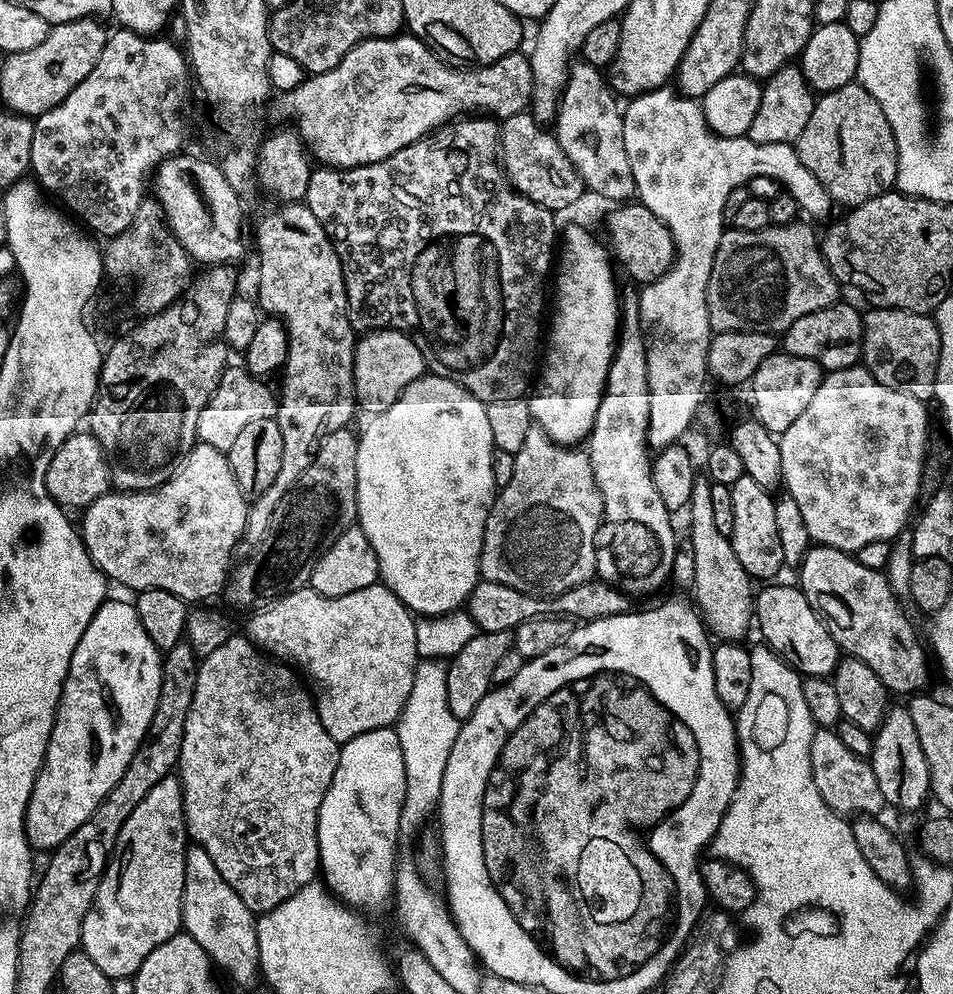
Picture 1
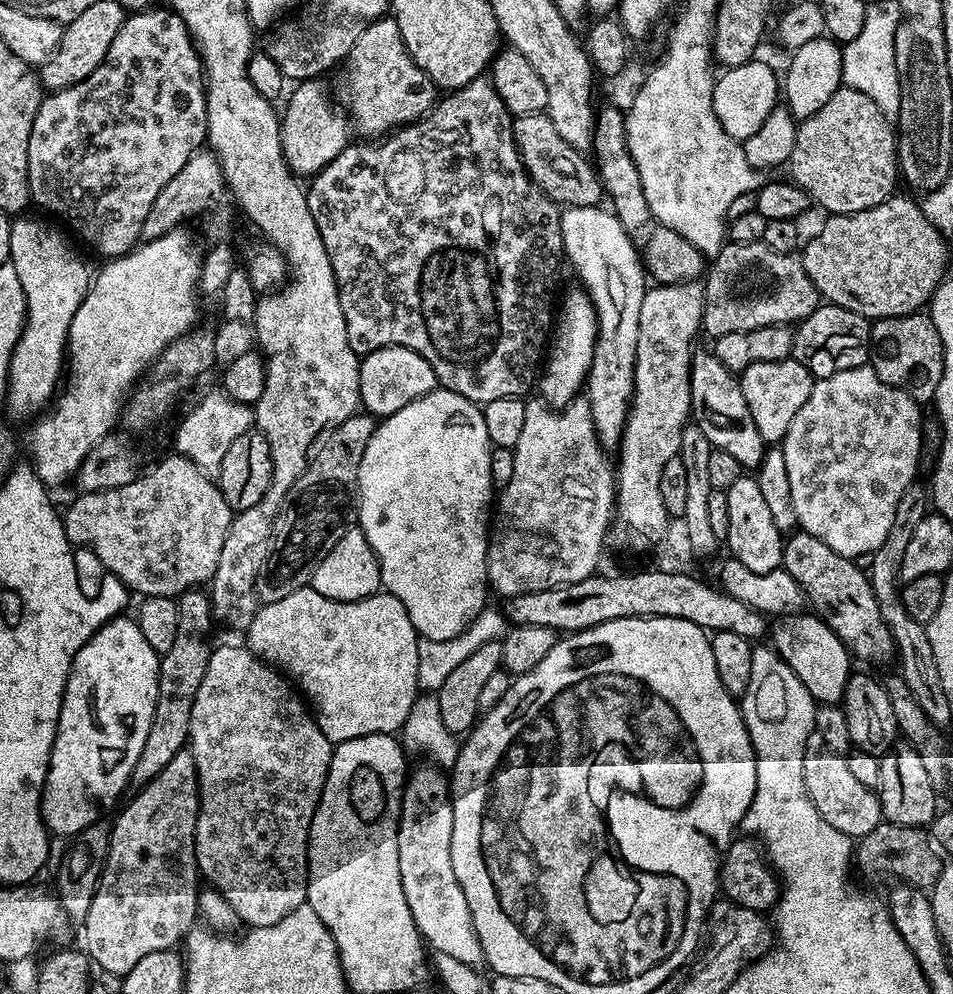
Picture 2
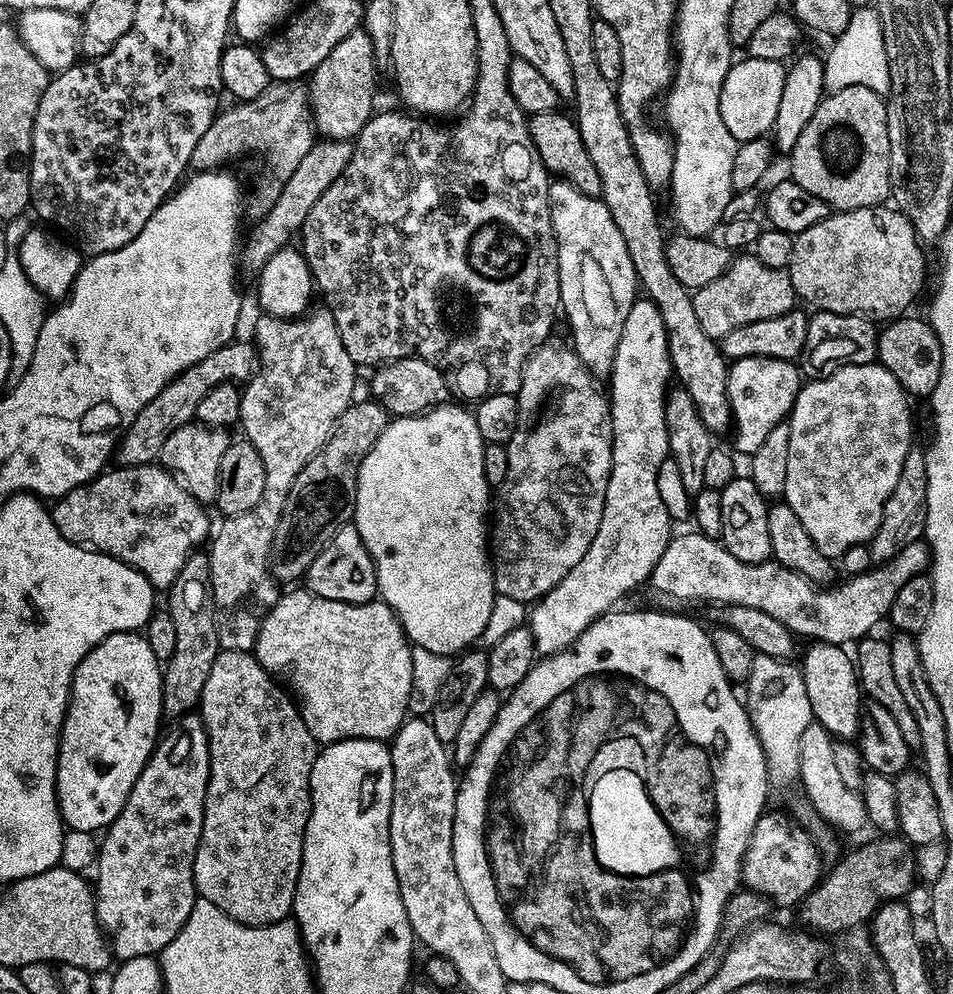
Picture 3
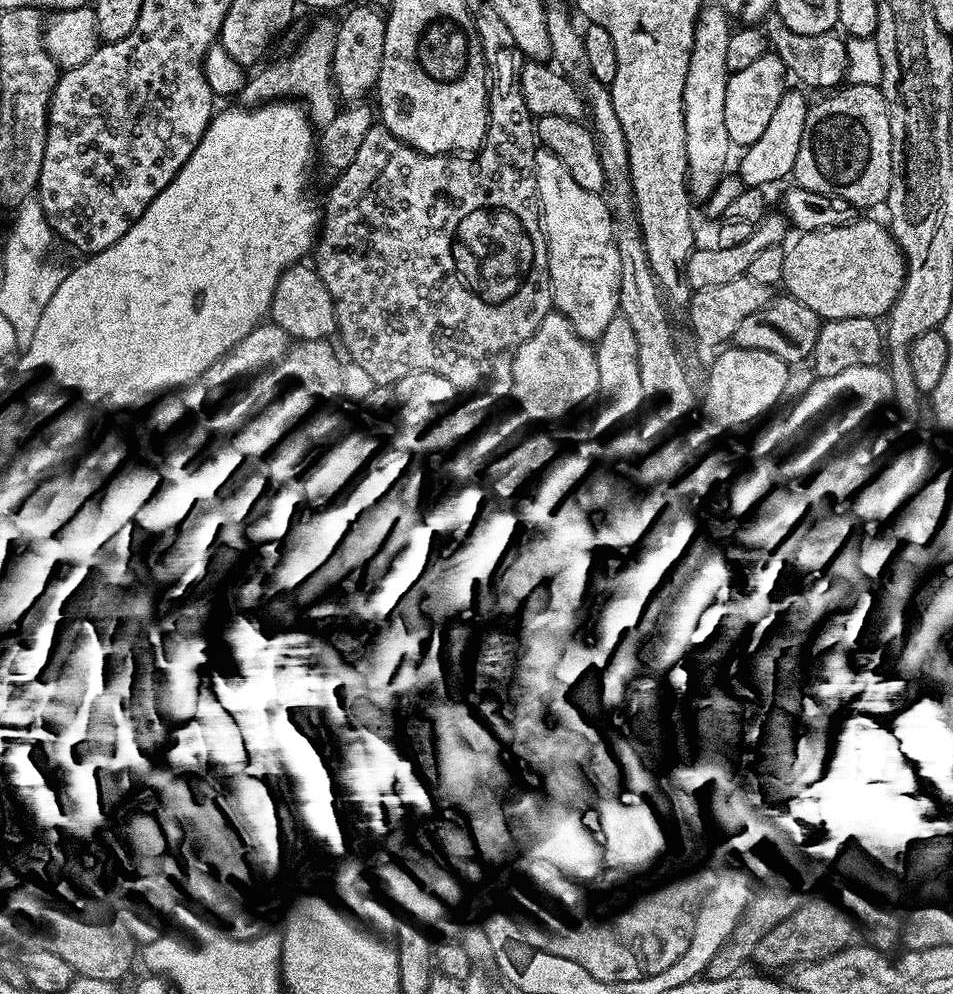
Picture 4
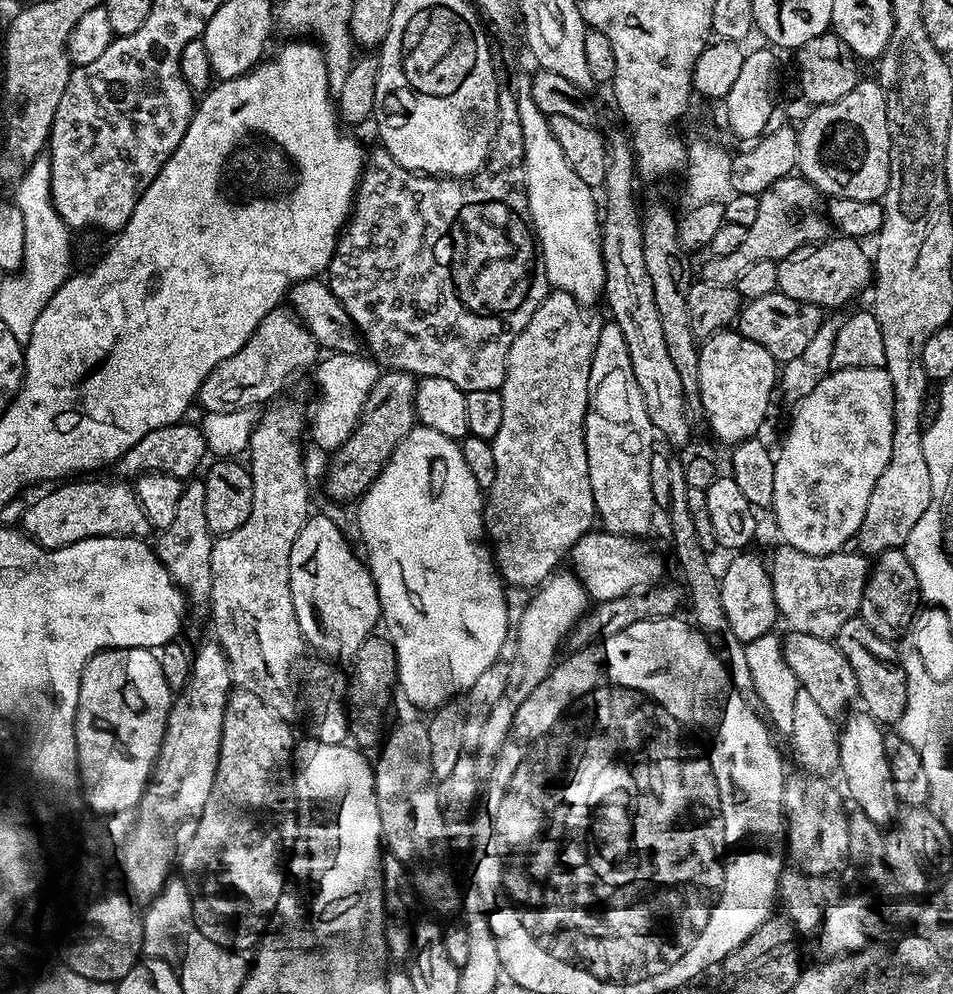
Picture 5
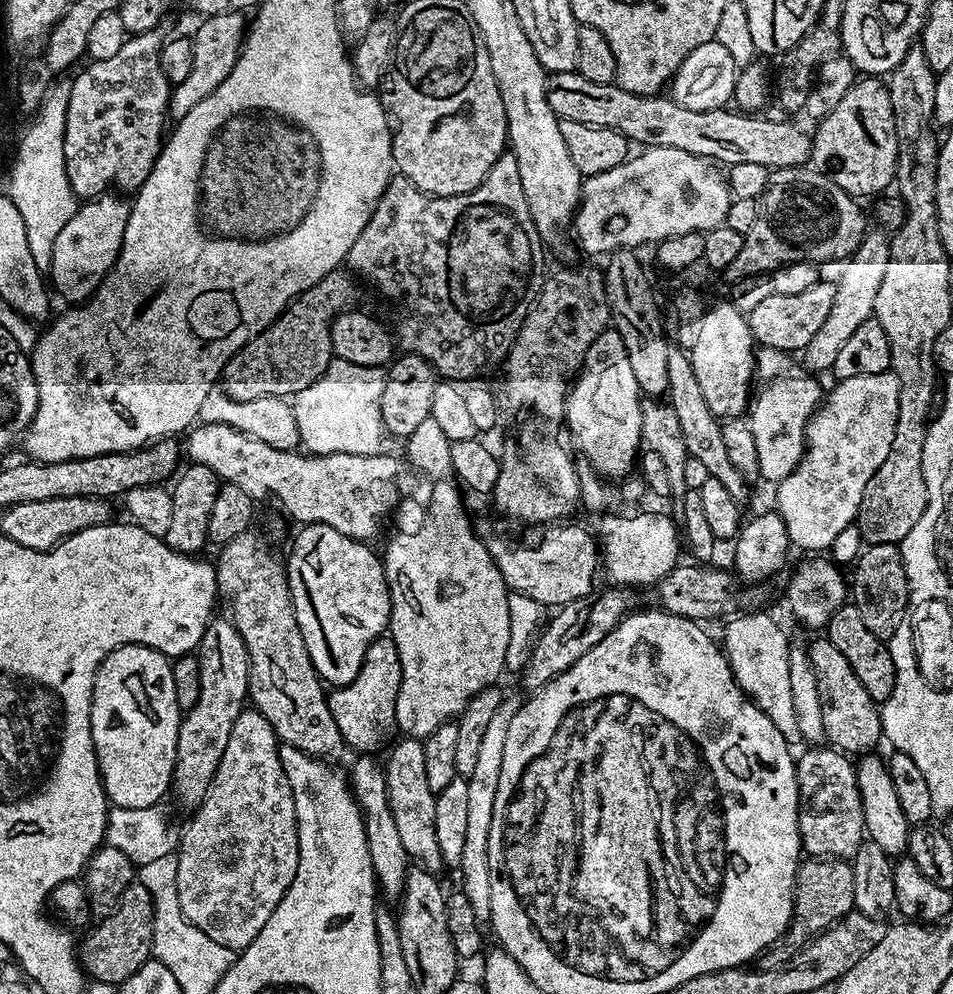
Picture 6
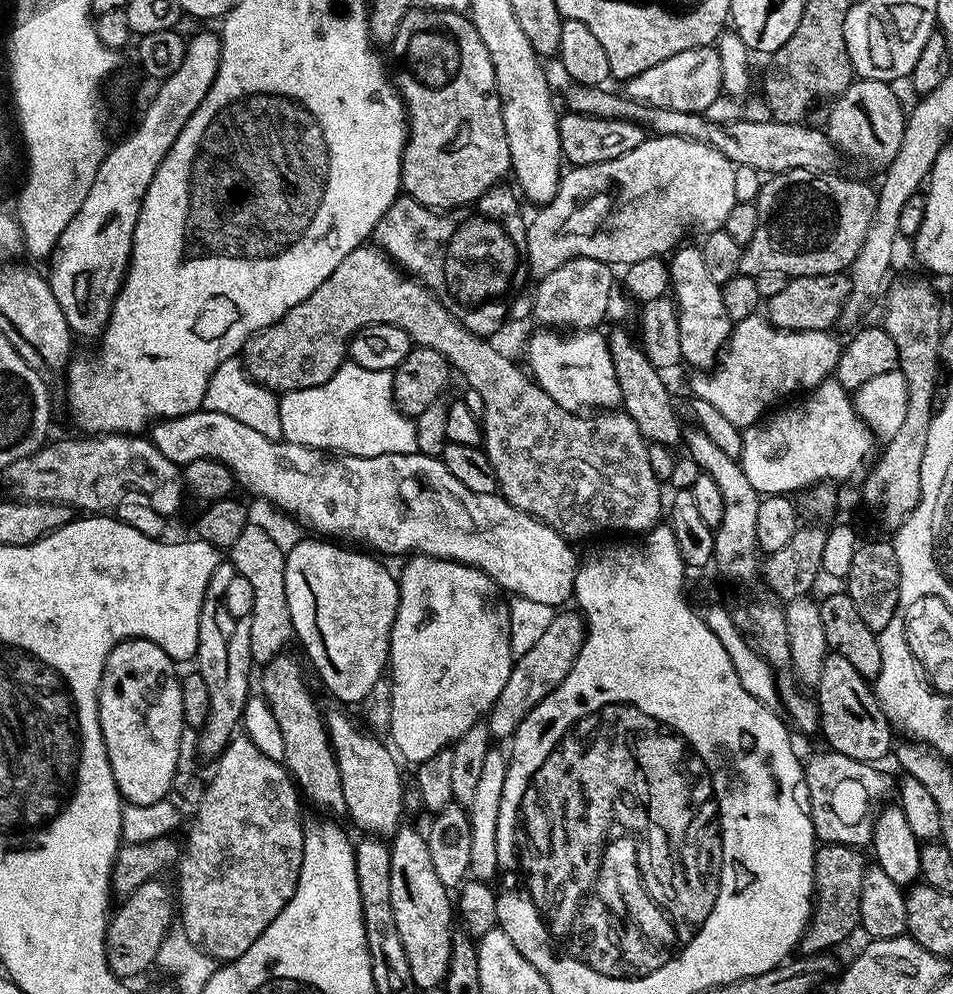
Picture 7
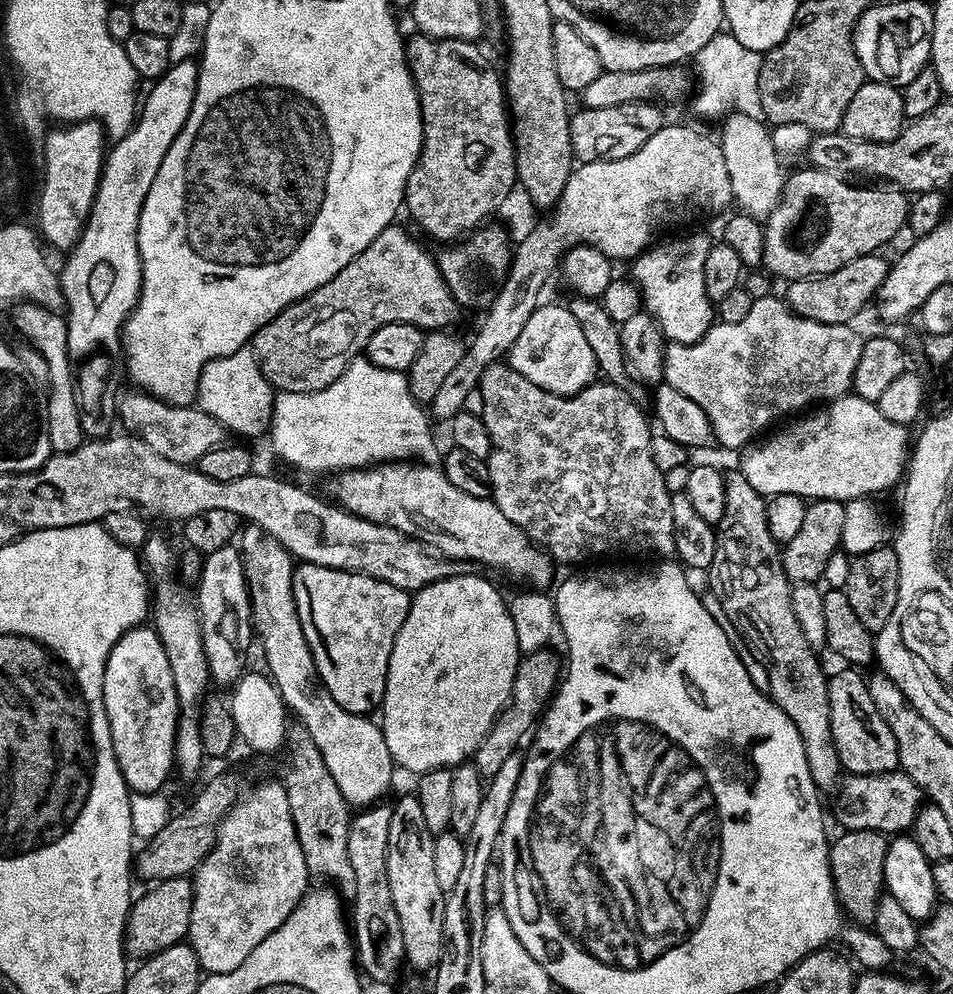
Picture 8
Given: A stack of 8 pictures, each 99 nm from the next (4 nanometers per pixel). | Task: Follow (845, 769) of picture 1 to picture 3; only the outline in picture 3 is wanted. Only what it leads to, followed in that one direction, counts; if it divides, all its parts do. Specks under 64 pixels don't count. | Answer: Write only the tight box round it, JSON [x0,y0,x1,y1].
[798,722,869,832]

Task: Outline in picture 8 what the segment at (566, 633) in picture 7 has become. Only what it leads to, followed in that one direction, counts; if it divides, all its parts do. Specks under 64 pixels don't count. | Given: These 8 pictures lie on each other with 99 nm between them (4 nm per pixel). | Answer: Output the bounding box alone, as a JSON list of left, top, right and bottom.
[474,647,562,778]

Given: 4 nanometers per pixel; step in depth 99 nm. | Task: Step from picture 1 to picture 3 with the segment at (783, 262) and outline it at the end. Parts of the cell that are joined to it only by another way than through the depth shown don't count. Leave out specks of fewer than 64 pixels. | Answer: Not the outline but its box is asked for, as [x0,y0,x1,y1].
[692,254,798,341]

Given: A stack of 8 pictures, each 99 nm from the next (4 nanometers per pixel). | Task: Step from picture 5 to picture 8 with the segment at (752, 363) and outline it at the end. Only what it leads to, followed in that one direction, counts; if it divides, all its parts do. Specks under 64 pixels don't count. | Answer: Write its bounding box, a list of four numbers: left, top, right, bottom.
[630,232,714,344]

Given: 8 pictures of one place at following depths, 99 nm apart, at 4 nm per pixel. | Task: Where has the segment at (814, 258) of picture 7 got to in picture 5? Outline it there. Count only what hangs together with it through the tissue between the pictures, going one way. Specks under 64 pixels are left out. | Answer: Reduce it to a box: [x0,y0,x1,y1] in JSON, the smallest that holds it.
[699,174,830,285]

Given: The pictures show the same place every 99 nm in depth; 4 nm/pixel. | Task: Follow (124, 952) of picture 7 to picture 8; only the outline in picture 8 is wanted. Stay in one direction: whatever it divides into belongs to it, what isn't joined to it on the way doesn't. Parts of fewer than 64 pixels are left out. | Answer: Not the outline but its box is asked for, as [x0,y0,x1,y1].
[124,876,194,958]

